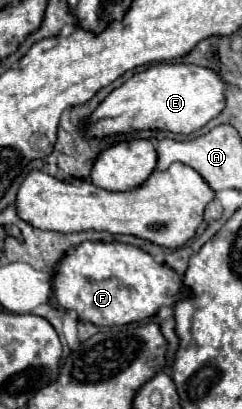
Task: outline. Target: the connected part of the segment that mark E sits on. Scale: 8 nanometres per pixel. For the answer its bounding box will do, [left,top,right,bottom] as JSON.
[87,63,225,137]

